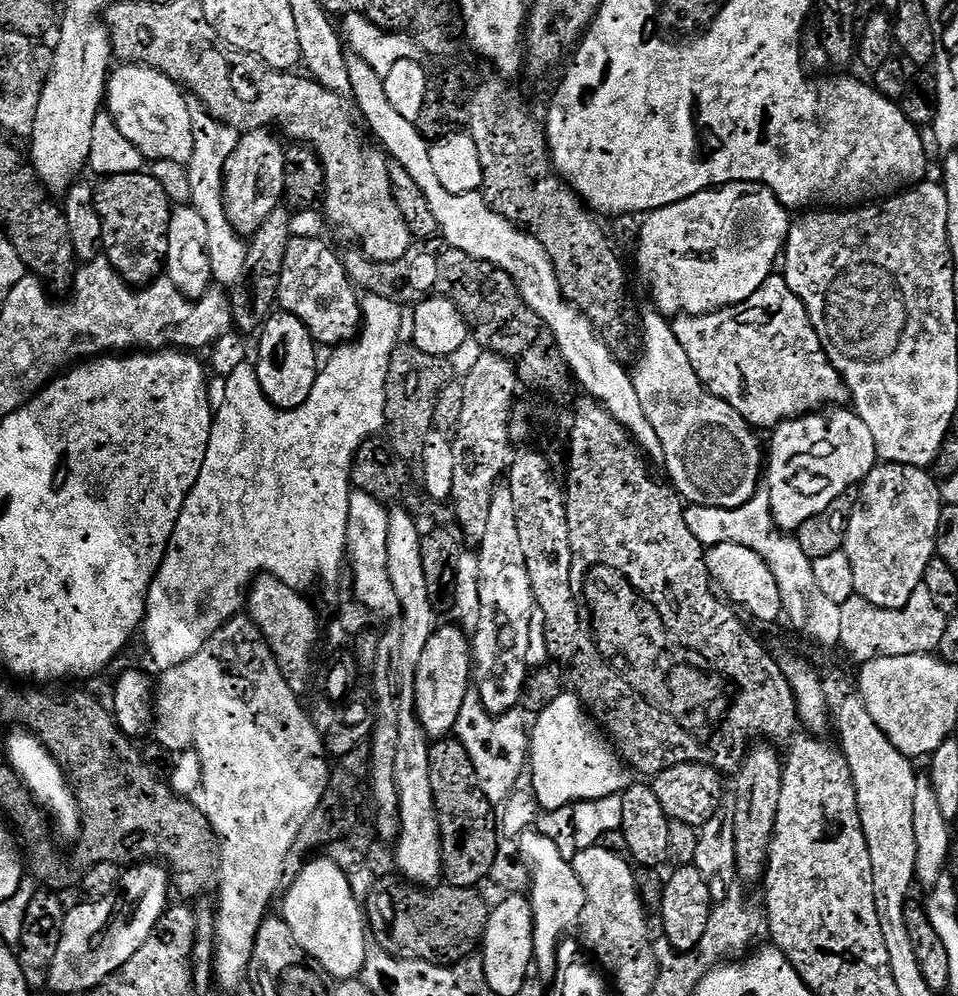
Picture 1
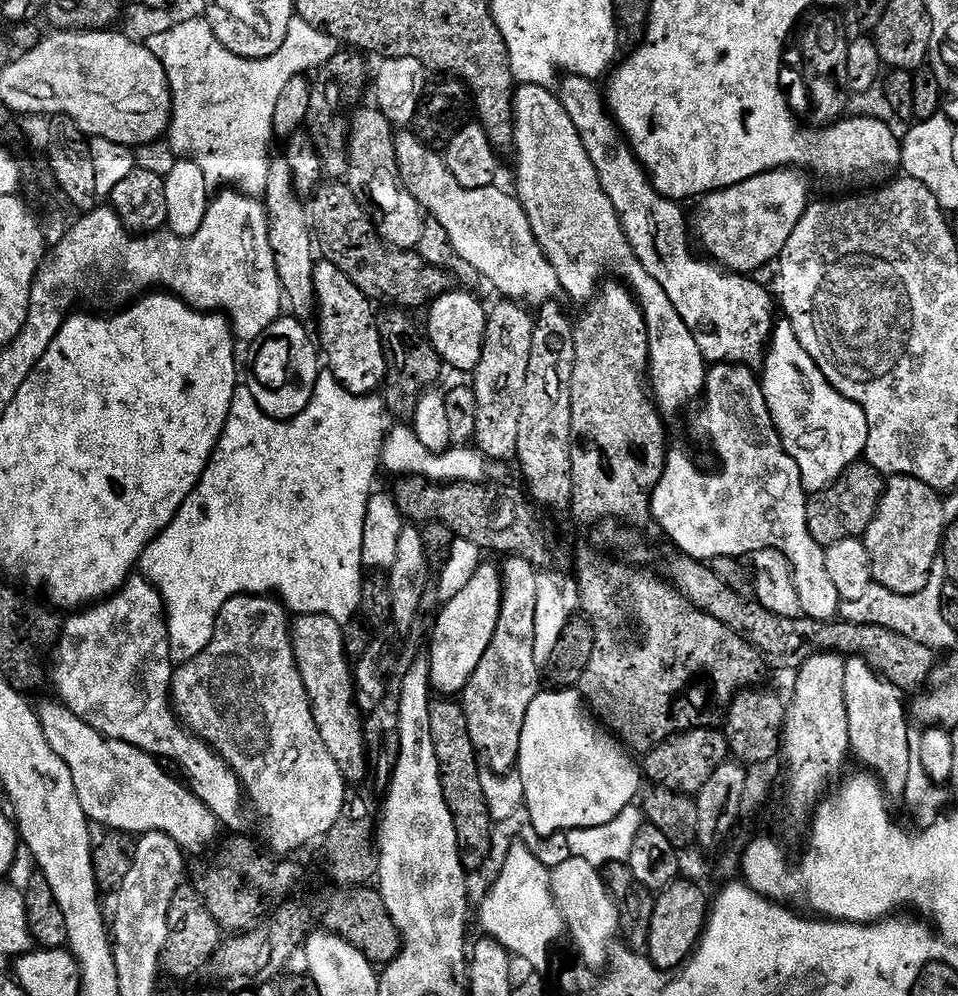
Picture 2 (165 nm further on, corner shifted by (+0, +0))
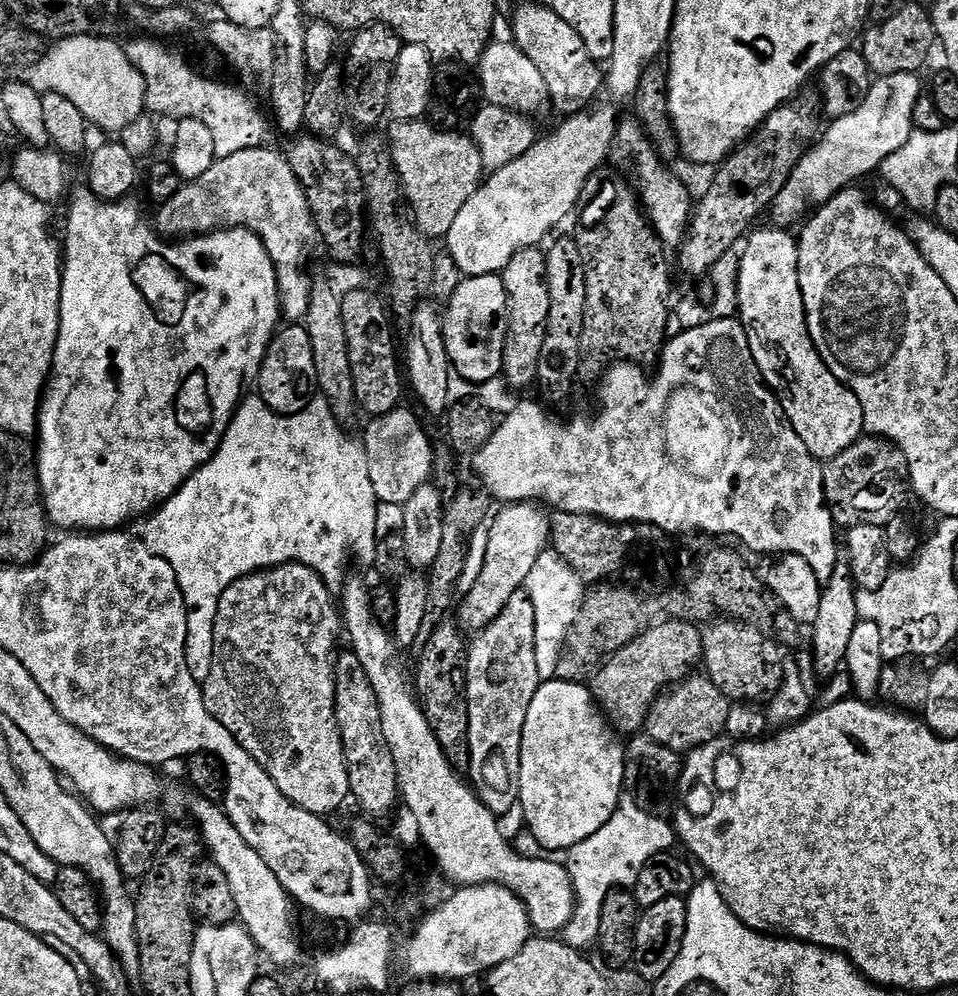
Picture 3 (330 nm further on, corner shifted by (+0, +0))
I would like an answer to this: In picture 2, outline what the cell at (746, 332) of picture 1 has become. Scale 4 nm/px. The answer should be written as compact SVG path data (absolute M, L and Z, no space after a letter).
M565 75L559 81L558 95L566 114L570 114L570 122L574 122L586 146L586 154L590 154L590 162L594 162L594 170L598 170L598 180L602 182L602 188L609 195L610 202L614 202L614 210L618 210L618 218L636 257L642 262L650 278L654 278L654 282L658 282L658 286L666 290L666 298L674 302L674 310L682 314L682 322L690 326L690 334L694 334L694 342L698 342L698 350L702 350L705 361L709 365L727 363L741 366L759 365L772 338L773 293L769 289L768 293L751 275L727 271L711 259L699 260L692 253L692 244L688 241L689 217L688 220L684 217L684 212L680 209L683 207L677 201L666 198L652 185L652 180L640 165L640 160L629 144L627 136L612 119L605 93L597 81L590 80L586 76Z

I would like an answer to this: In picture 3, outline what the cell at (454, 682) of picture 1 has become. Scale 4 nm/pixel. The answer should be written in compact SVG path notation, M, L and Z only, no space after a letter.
M539 503L510 504L501 509L496 517L491 517L492 524L487 525L488 543L483 545L482 559L471 581L472 589L465 596L463 593L458 604L458 623L468 634L480 632L502 614L506 602L527 585L530 570L534 570L538 558L550 544L552 522L549 513Z

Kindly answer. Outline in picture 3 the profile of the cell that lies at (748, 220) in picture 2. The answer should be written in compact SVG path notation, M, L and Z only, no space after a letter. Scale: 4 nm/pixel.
M907 72L873 79L858 110L833 119L829 123L832 125L823 129L819 139L796 163L796 168L788 175L786 186L772 203L771 223L776 226L792 226L788 224L794 223L795 220L803 221L813 206L822 205L831 196L855 185L855 180L870 175L875 168L882 167L891 156L896 156L904 147L909 147L914 131L914 102L918 102L922 95L920 78L917 73Z

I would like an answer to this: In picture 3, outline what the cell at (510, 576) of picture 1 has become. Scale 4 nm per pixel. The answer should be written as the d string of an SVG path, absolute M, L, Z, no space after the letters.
M521 590L514 594L514 598L510 598L510 602L506 602L502 614L498 614L498 618L490 622L490 626L475 633L474 639L468 645L466 691L470 718L470 762L467 771L472 772L471 787L495 816L506 814L506 810L517 807L520 798L522 730L526 726L526 710L530 710L530 702L534 702L534 694L539 690L541 683L536 653L534 602L530 602L527 591Z

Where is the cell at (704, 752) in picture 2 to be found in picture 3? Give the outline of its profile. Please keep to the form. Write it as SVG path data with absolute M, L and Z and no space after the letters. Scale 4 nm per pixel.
M693 674L657 696L648 712L643 731L654 742L658 742L658 746L666 746L666 750L687 754L725 735L726 718L730 718L732 706L733 701L728 700L707 675Z

